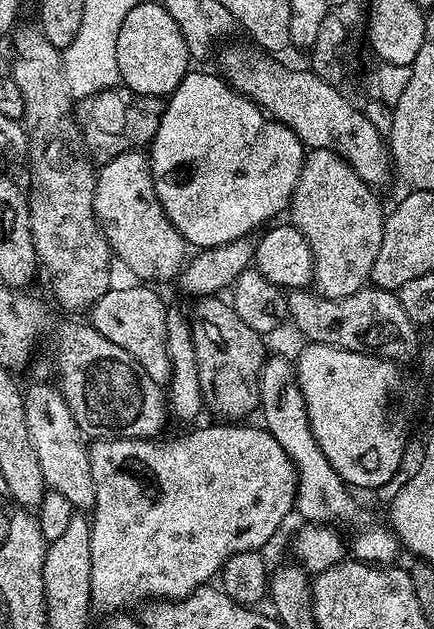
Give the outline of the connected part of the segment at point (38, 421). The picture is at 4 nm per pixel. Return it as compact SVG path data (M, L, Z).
M55 384L32 385L24 393L24 406L26 427L30 427L30 439L34 439L34 451L38 454L45 486L58 491L58 495L65 499L70 499L73 510L91 510L96 504L96 488L94 475L90 471L86 441L76 427L76 421L64 401L63 393Z

